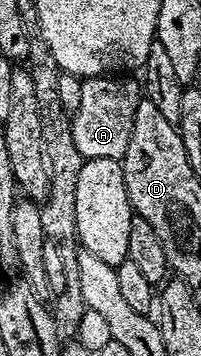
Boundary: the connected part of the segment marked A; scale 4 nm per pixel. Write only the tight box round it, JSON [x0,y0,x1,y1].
[70,75,144,160]

